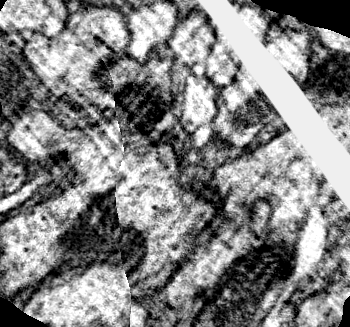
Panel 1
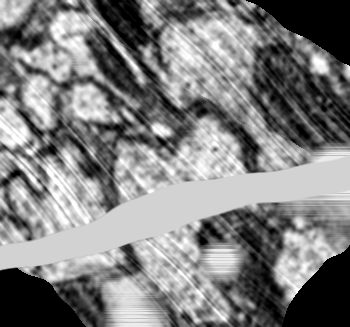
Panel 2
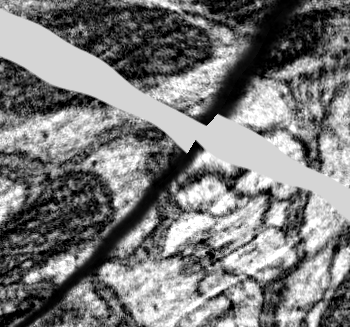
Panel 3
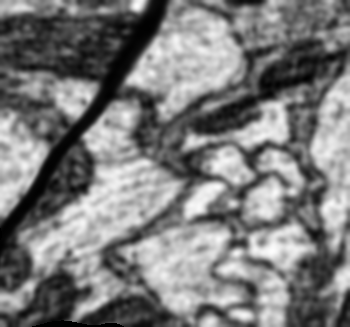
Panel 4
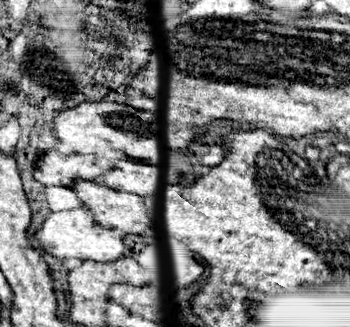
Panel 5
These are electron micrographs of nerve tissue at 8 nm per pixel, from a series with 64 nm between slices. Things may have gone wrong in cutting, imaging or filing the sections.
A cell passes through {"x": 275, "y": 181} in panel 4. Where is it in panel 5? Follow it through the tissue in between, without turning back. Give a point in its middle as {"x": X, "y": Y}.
{"x": 117, "y": 210}

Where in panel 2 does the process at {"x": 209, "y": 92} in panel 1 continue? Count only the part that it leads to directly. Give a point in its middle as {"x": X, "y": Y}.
{"x": 87, "y": 101}

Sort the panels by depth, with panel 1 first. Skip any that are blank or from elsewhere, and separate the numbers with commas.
1, 2, 4, 3, 5

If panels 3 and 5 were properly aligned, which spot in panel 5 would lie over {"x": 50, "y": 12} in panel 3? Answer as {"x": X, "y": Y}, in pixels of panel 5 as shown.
{"x": 318, "y": 29}

